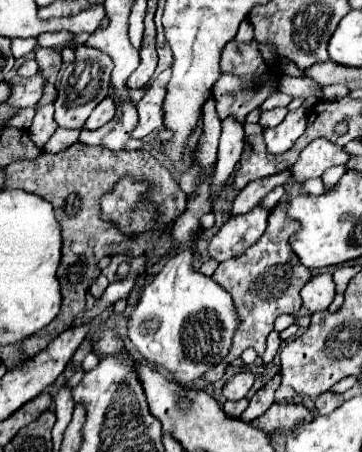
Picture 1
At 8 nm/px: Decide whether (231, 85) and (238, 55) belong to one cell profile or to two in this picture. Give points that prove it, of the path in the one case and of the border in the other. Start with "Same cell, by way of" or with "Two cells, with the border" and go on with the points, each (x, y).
Two cells, with the border (221, 74), (232, 74), (241, 77), (243, 79), (243, 88), (247, 91), (257, 91), (278, 81)

